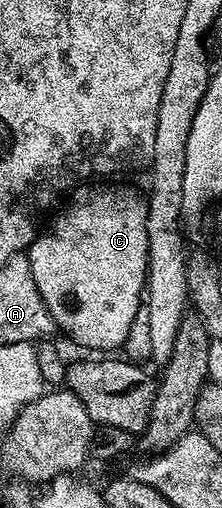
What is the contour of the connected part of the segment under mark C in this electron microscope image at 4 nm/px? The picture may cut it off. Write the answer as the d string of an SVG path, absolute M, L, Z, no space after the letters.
M103 184L100 190L91 190L84 198L79 198L51 227L44 229L39 237L27 247L25 253L29 260L29 268L33 268L33 280L37 284L37 292L41 292L41 300L45 300L47 310L53 316L56 327L64 330L73 341L87 350L103 350L99 352L115 352L115 349L126 340L135 326L135 317L140 317L141 307L145 302L147 284L147 253L149 252L149 236L147 235L147 199L141 193L130 190L119 184Z

